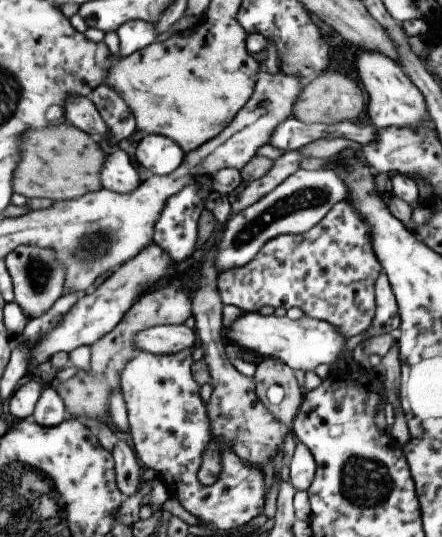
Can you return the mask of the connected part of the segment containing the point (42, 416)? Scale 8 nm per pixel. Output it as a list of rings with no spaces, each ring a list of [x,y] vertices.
[[[55,385],[42,389],[30,418],[40,426],[55,427],[68,417],[65,404],[57,393]]]

